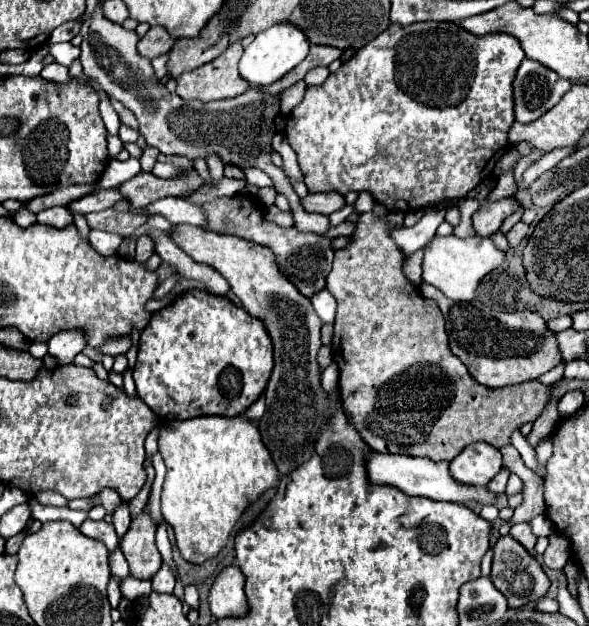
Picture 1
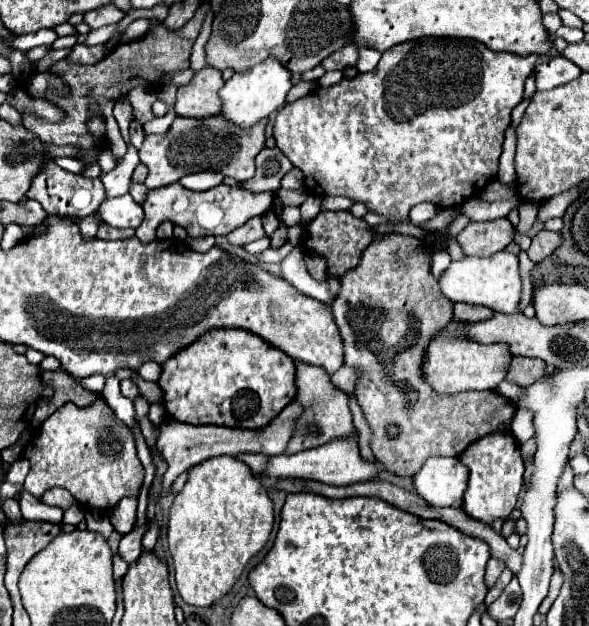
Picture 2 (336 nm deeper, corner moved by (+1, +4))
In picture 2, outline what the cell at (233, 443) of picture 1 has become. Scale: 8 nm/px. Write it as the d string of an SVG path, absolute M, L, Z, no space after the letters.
M220 455L192 467L168 519L168 543L180 597L194 607L212 607L218 603L232 591L248 561L264 549L272 525L272 501L246 463L230 455Z

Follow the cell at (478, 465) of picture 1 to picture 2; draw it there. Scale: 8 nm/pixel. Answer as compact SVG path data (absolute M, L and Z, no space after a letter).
M430 457L412 477L414 493L432 507L460 507L468 469L456 457Z

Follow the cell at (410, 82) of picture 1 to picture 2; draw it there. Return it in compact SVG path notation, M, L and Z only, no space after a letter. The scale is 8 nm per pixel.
M428 37L428 39L400 43L400 45L382 53L378 67L372 73L360 73L354 79L342 79L340 83L336 83L328 89L318 87L316 91L308 93L306 97L298 99L294 103L286 103L274 121L272 135L276 139L278 149L292 161L292 165L296 169L300 169L304 173L304 187L308 193L320 195L320 197L322 195L342 195L352 201L360 201L360 203L366 203L370 211L388 217L392 223L398 223L398 221L406 219L410 209L422 201L430 201L430 203L438 205L440 209L462 205L472 195L480 195L484 191L484 187L492 179L496 179L504 131L510 125L510 113L524 99L524 81L534 71L536 61L538 61L538 55L520 57L514 53L494 53L484 43L470 41L470 39Z

